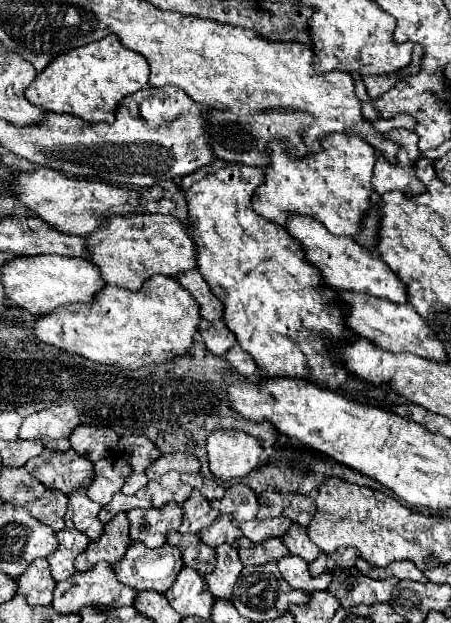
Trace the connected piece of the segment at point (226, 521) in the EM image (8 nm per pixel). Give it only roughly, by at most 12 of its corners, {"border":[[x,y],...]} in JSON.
{"border":[[219,515],[205,527],[201,541],[209,547],[253,547],[233,515]]}

